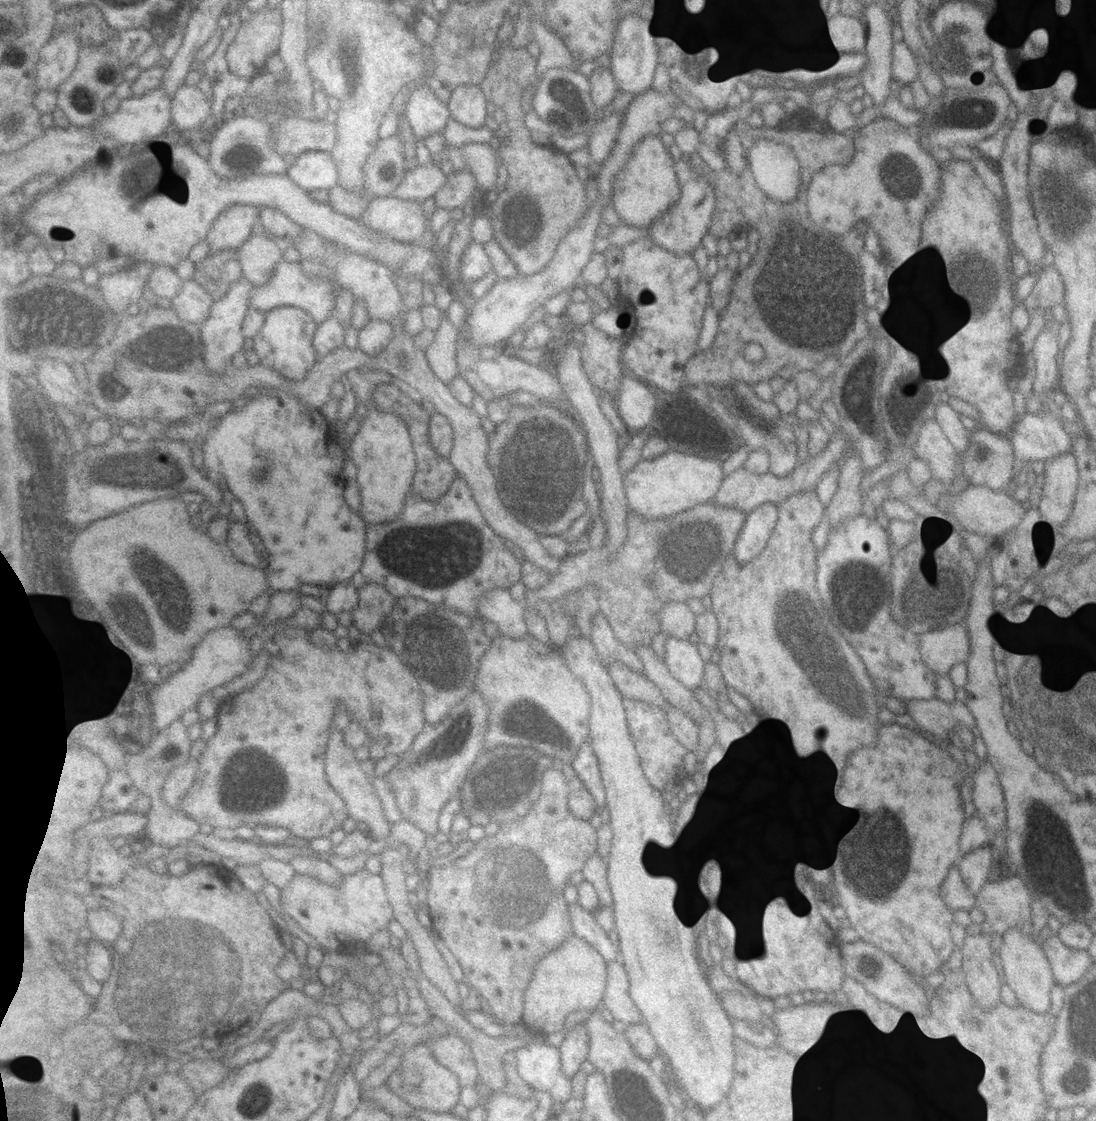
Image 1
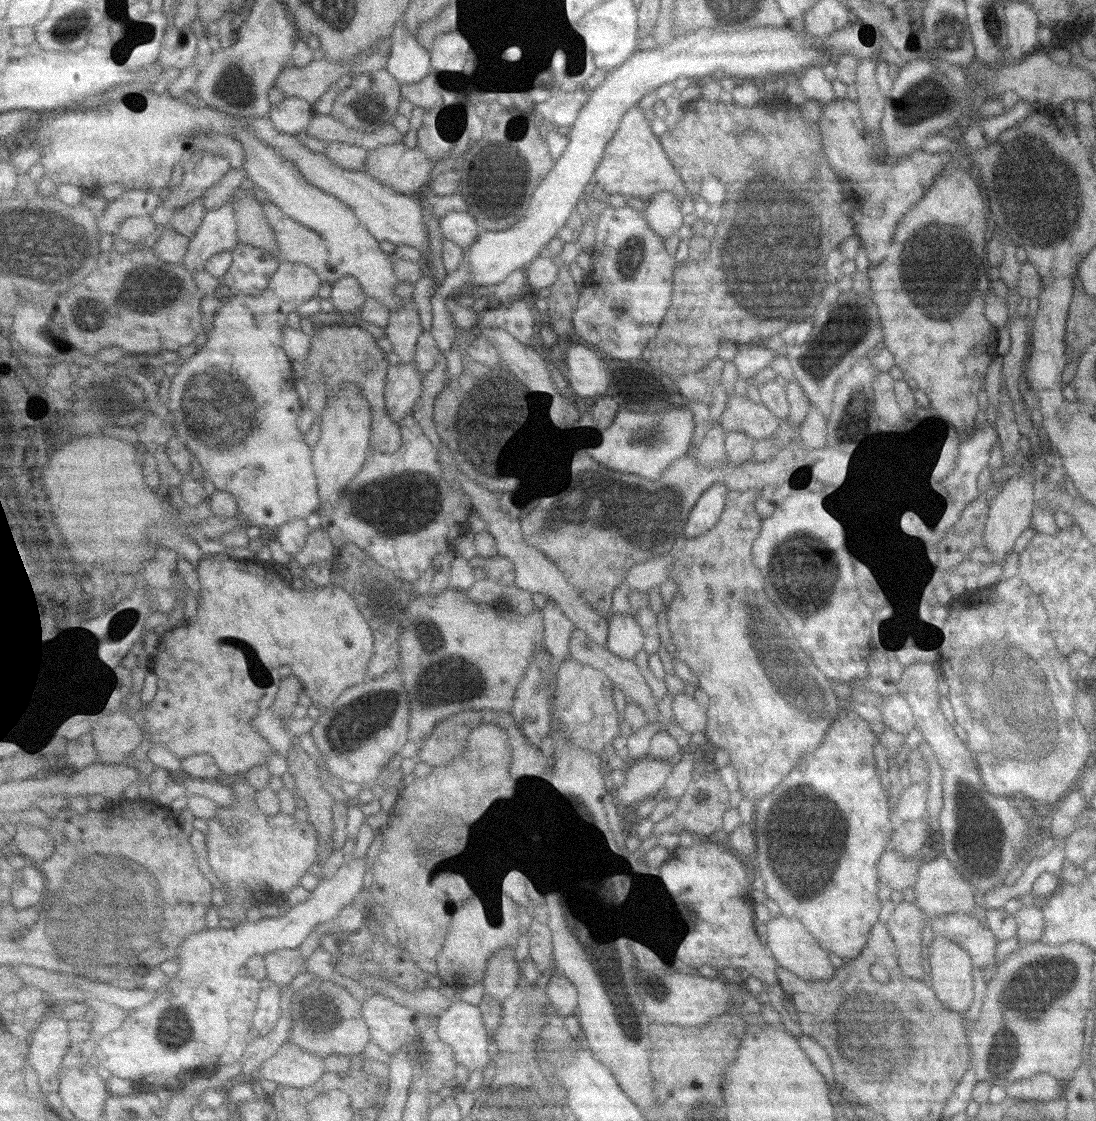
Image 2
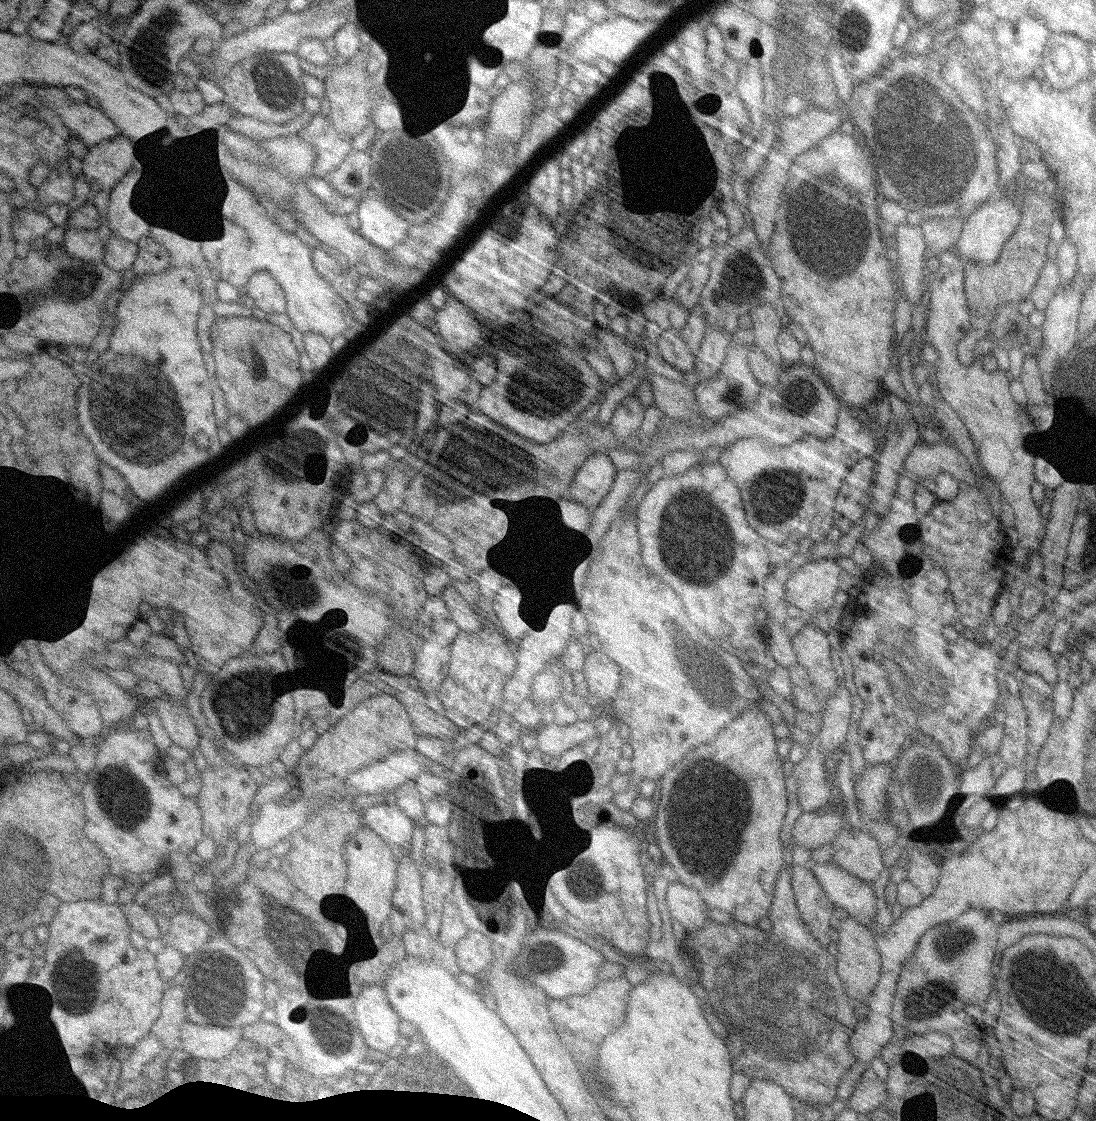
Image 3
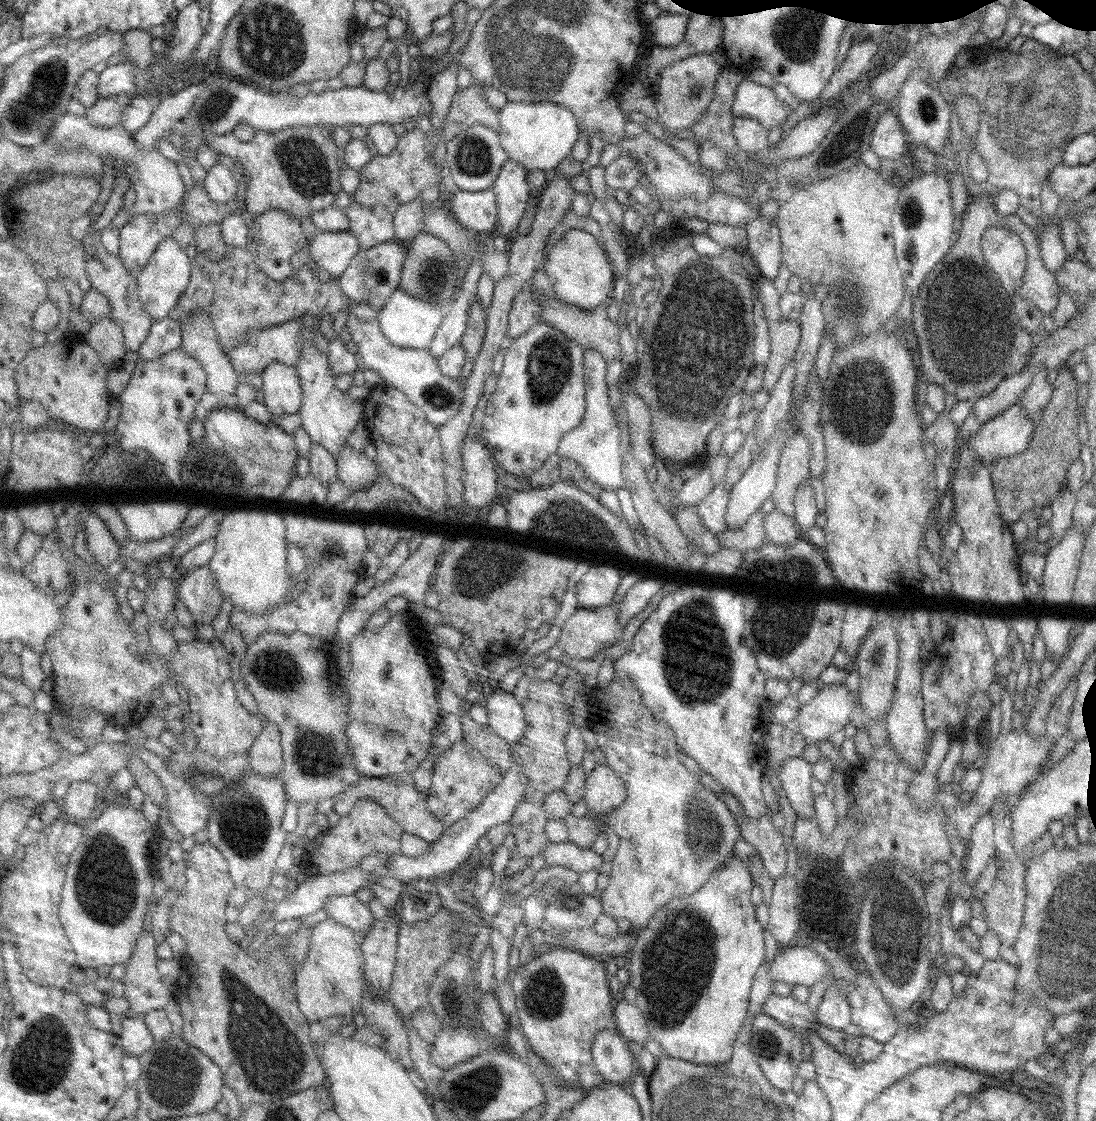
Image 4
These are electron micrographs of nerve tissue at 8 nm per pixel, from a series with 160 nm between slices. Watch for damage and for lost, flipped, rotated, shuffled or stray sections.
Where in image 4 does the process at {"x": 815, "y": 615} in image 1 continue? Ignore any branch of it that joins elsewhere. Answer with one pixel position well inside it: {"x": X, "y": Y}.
{"x": 673, "y": 834}

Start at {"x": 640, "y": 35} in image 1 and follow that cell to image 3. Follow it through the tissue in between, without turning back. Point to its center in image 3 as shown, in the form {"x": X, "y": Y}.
{"x": 510, "y": 27}

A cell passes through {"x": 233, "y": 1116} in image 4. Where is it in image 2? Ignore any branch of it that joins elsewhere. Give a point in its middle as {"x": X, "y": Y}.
{"x": 292, "y": 1067}

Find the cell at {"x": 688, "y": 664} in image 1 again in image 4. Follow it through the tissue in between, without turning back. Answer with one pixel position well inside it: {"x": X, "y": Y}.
{"x": 508, "y": 717}

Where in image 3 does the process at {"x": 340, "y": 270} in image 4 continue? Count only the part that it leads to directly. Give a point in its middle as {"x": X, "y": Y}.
{"x": 290, "y": 155}

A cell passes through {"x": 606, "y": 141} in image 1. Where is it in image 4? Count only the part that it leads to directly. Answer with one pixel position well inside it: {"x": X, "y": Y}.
{"x": 478, "y": 212}

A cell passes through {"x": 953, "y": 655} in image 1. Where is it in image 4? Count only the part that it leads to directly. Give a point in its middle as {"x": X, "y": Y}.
{"x": 831, "y": 708}

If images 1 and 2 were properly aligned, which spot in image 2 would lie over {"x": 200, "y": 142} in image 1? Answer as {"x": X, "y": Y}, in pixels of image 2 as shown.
{"x": 180, "y": 79}

